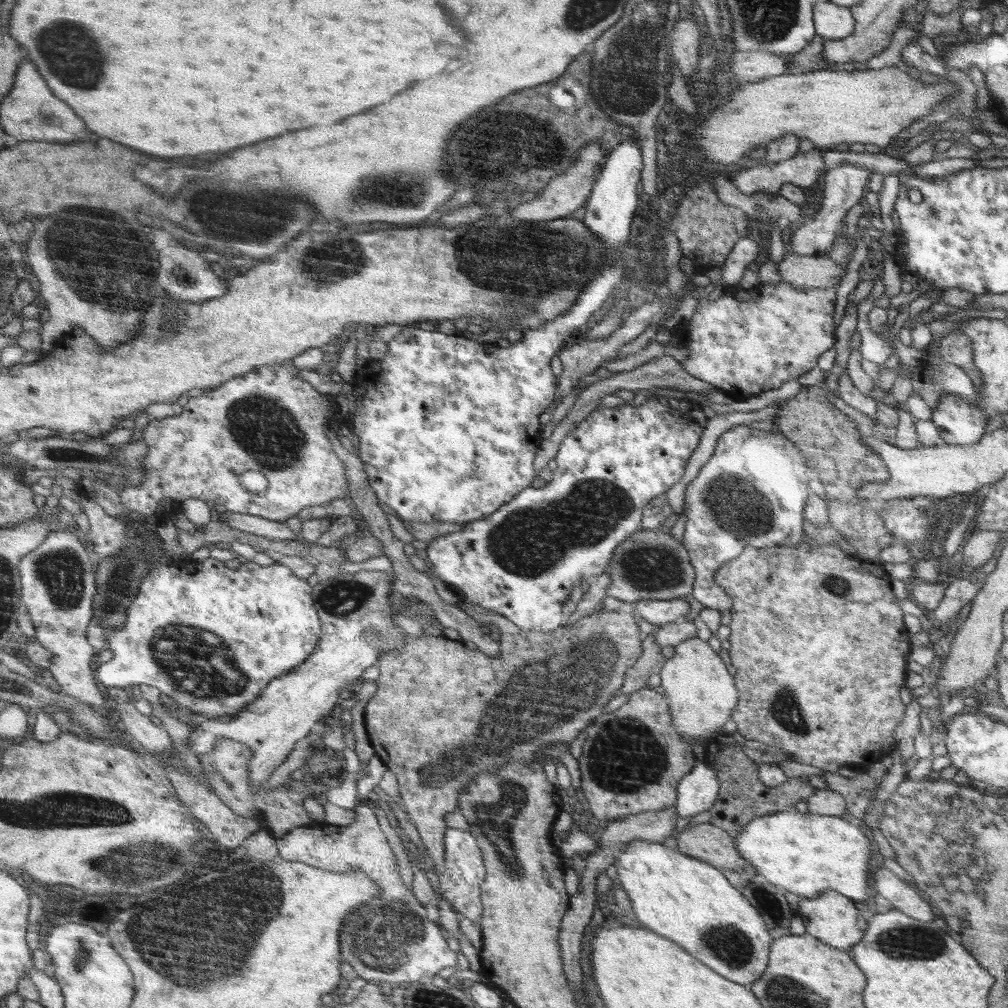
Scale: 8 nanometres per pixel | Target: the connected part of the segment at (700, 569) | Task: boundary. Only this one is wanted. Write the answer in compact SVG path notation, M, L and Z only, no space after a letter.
M740 424L726 430L717 440L712 458L685 489L683 511L686 512L686 532L683 547L690 553L691 564L696 569L694 598L705 607L729 610L734 604L731 596L715 584L714 573L724 562L743 554L747 547L759 549L793 547L804 540L802 514L808 500L808 464L803 452L782 434L762 432L750 425Z

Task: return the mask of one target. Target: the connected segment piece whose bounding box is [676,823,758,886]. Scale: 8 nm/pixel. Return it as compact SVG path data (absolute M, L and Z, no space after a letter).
M702 823L687 826L682 832L677 834L676 844L681 853L698 860L706 861L707 864L714 865L716 869L724 874L724 877L731 882L732 886L744 886L750 876L754 876L756 869L740 856L739 849L735 848L735 839L723 829L712 823Z

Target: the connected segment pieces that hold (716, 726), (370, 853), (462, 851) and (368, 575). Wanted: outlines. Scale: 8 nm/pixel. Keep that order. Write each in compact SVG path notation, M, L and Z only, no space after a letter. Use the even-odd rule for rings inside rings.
M704 635L683 640L674 650L674 656L666 660L660 670L660 689L671 700L673 724L679 730L681 740L688 744L701 740L709 748L708 738L716 730L722 730L722 726L734 711L738 702L738 686L726 672L726 664L708 646L708 642L704 642Z
M362 801L355 808L355 820L346 826L317 822L311 826L295 828L282 839L275 839L279 857L288 862L302 861L312 867L326 870L330 873L350 873L350 870L362 870L370 881L374 881L380 889L378 898L368 901L364 906L354 909L344 917L344 930L340 932L340 946L344 960L356 970L360 978L368 982L394 982L394 984L415 983L417 980L432 978L440 970L448 966L456 966L456 952L446 946L441 925L426 920L426 912L420 906L408 886L402 882L396 870L396 858L386 842L386 836L380 830L380 824L370 810L370 802Z
M447 828L445 868L439 875L440 896L449 902L453 910L462 917L480 923L483 907L481 904L481 885L486 877L483 854L470 831Z
M360 571L356 574L341 574L340 576L329 576L318 581L313 586L312 598L314 608L317 610L322 634L320 634L318 642L311 652L311 655L304 660L302 664L295 667L288 675L280 676L277 680L272 680L263 688L262 694L254 699L247 707L243 708L234 718L229 717L220 719L210 719L196 726L196 730L190 737L190 748L195 755L200 758L209 752L214 752L221 742L221 738L231 738L238 742L243 742L251 751L252 756L249 760L248 778L251 782L251 788L258 790L262 786L262 782L266 782L270 778L270 774L276 770L276 766L282 764L282 760L288 758L288 754L292 752L294 744L302 738L306 738L312 730L312 726L334 708L334 702L338 700L338 692L346 686L350 686L356 681L356 678L370 666L378 663L379 656L388 649L401 647L404 644L406 633L399 627L394 625L391 614L398 612L392 607L395 599L403 597L393 597L390 599L389 594L396 595L391 588L393 582L393 574L390 571ZM370 629L377 634L374 640L367 640L363 636L363 632Z

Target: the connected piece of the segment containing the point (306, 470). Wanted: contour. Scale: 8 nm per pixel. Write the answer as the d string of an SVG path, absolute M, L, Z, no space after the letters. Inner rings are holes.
M290 361L285 362L280 366L260 366L254 368L252 371L248 372L247 375L240 376L234 380L228 381L227 384L220 386L214 390L209 390L209 392L203 395L193 398L189 404L185 407L184 414L180 416L172 416L172 418L164 418L164 420L153 420L149 423L149 426L145 429L144 435L142 437L149 446L150 452L146 456L146 462L144 465L148 467L147 475L145 476L145 481L143 485L137 487L136 485L129 485L123 476L115 475L114 473L106 474L108 481L112 485L116 485L120 489L121 501L133 512L136 512L137 516L143 520L145 523L154 525L160 516L168 516L168 512L161 512L161 506L165 500L170 499L172 502L176 503L178 507L182 507L186 500L191 498L200 498L202 500L213 500L218 504L221 510L230 510L234 512L241 512L242 514L251 514L252 516L261 516L262 518L267 518L272 522L284 523L288 518L298 515L302 508L307 506L326 504L337 498L344 498L347 494L347 475L344 472L344 462L340 461L339 454L336 454L335 450L332 449L331 439L326 434L326 430L330 430L330 418L334 420L336 418L336 412L334 412L334 406L330 402L328 396L316 392L312 388L312 384L306 382L304 379L296 376L298 368ZM246 470L257 470L261 472L266 477L268 486L266 487L266 492L260 492L260 494L254 494L246 490L240 484L240 477Z

